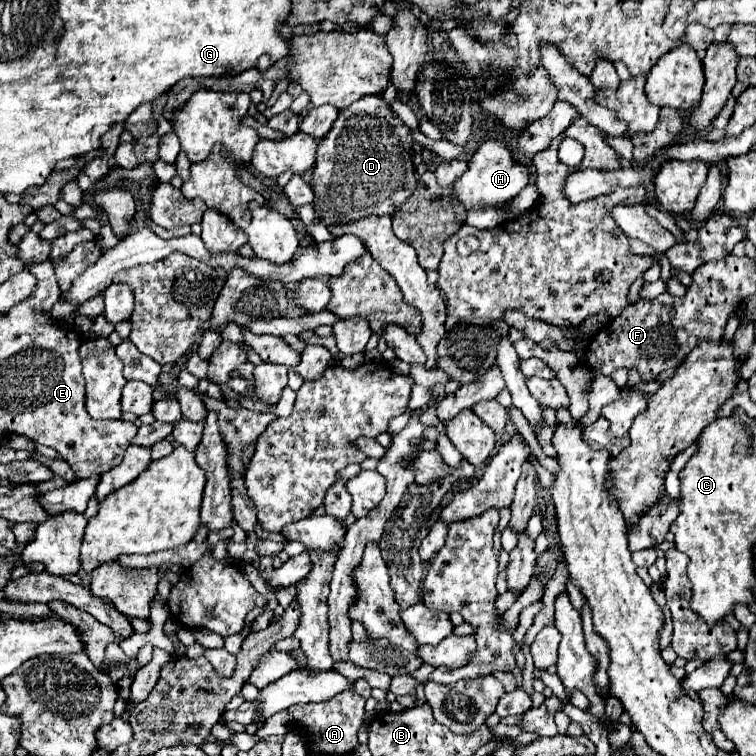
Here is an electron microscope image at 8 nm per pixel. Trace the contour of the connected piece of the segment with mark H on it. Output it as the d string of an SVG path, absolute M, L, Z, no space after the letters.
M488 140L484 142L478 152L468 162L468 170L454 182L456 200L466 208L478 206L494 206L512 200L526 184L530 182L530 170L524 164L518 164L504 142Z

